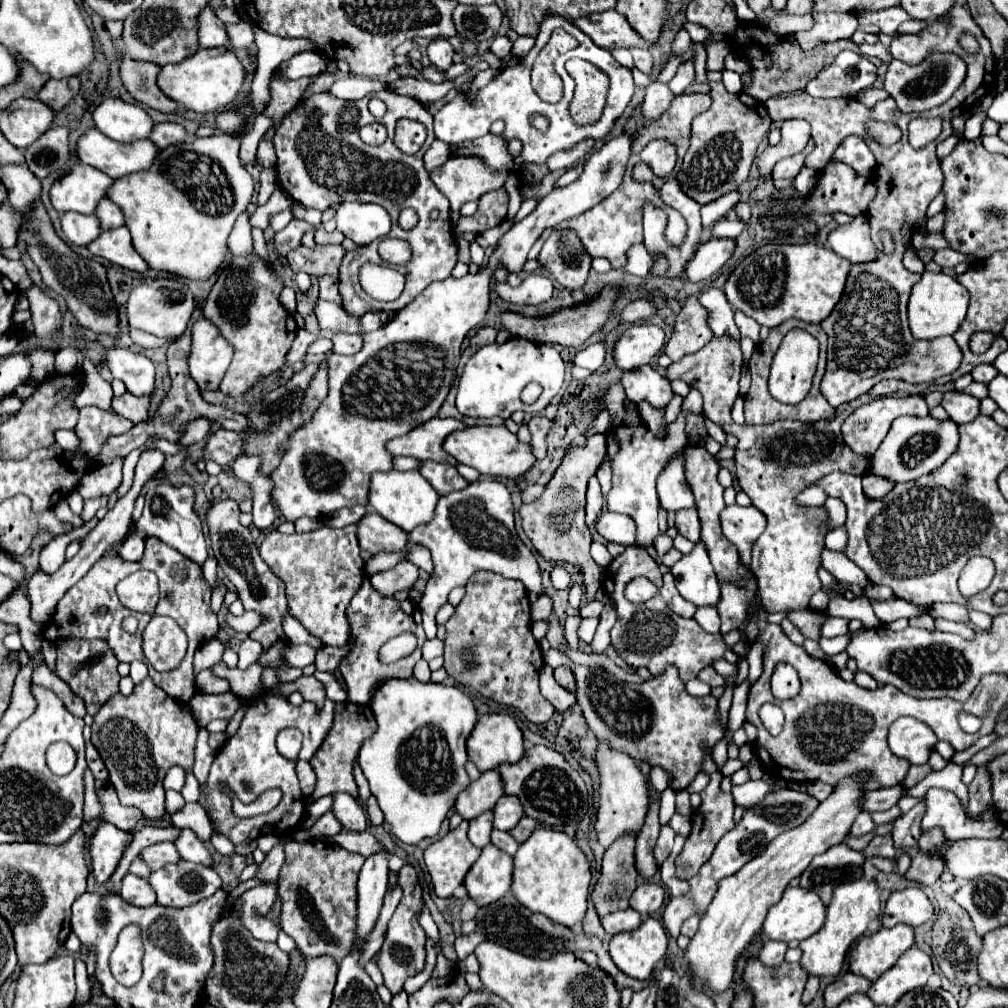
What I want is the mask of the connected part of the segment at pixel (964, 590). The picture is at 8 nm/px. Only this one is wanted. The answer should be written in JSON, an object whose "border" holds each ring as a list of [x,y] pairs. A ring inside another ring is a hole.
{"border":[[[972,557],[960,573],[958,589],[960,589],[962,597],[970,599],[976,593],[984,591],[990,585],[992,577],[994,577],[994,563],[984,557]]]}

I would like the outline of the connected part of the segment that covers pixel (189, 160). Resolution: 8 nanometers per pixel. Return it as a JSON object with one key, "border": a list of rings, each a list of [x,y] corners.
{"border":[[[254,25],[256,31],[256,47],[258,47],[258,71],[252,81],[252,115],[246,119],[240,133],[218,133],[206,139],[188,139],[182,145],[172,145],[160,151],[154,165],[144,173],[132,173],[122,179],[116,179],[114,185],[108,191],[108,199],[112,199],[116,205],[124,209],[126,227],[132,233],[134,249],[140,253],[140,257],[150,265],[154,271],[168,271],[178,277],[194,279],[194,281],[206,281],[210,279],[222,265],[228,249],[228,235],[238,219],[238,215],[246,209],[248,199],[254,193],[254,181],[248,169],[240,161],[240,139],[252,129],[254,119],[268,107],[270,101],[270,89],[268,79],[272,77],[272,71],[292,55],[300,51],[310,51],[312,41],[304,39],[290,39],[290,37],[276,37],[266,31],[262,31],[258,25]]]}

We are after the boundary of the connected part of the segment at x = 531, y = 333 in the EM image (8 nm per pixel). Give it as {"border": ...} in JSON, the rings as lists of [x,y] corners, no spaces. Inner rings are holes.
{"border":[[[604,289],[596,299],[584,303],[584,305],[578,305],[578,307],[572,307],[572,309],[562,309],[558,311],[556,315],[544,319],[544,321],[538,321],[538,319],[526,319],[522,315],[516,315],[516,313],[502,313],[500,319],[502,319],[502,325],[514,335],[514,337],[524,337],[528,341],[536,341],[536,343],[560,343],[564,347],[578,347],[580,343],[584,343],[592,333],[596,333],[608,319],[608,313],[614,305],[614,299],[618,295],[618,289]]]}

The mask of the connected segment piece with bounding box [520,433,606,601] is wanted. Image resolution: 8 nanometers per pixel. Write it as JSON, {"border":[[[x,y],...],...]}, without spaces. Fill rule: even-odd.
{"border":[[[596,433],[592,435],[584,445],[580,447],[570,447],[568,455],[564,457],[562,465],[546,485],[544,493],[540,499],[536,499],[530,505],[520,507],[522,515],[522,529],[532,541],[534,549],[552,563],[572,563],[578,565],[582,571],[582,587],[586,591],[588,601],[594,601],[596,591],[602,587],[604,581],[604,569],[590,557],[590,543],[592,543],[592,533],[584,521],[584,505],[586,505],[586,487],[588,487],[588,477],[596,473],[600,463],[606,457],[606,435]],[[570,489],[578,491],[578,509],[574,497],[568,493]]]}

